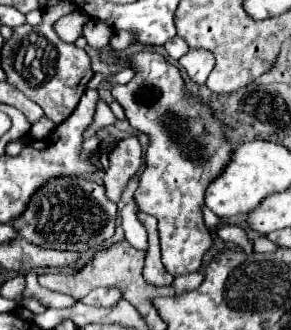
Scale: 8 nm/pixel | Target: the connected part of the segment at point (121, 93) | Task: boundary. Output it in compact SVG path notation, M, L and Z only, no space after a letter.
M142 50L132 56L136 76L126 86L114 86L112 94L126 112L132 128L150 136L146 170L134 194L140 210L158 220L162 264L172 276L200 270L202 256L212 238L202 220L204 190L230 160L232 144L224 140L208 106L184 94L184 80L176 66L156 52Z

